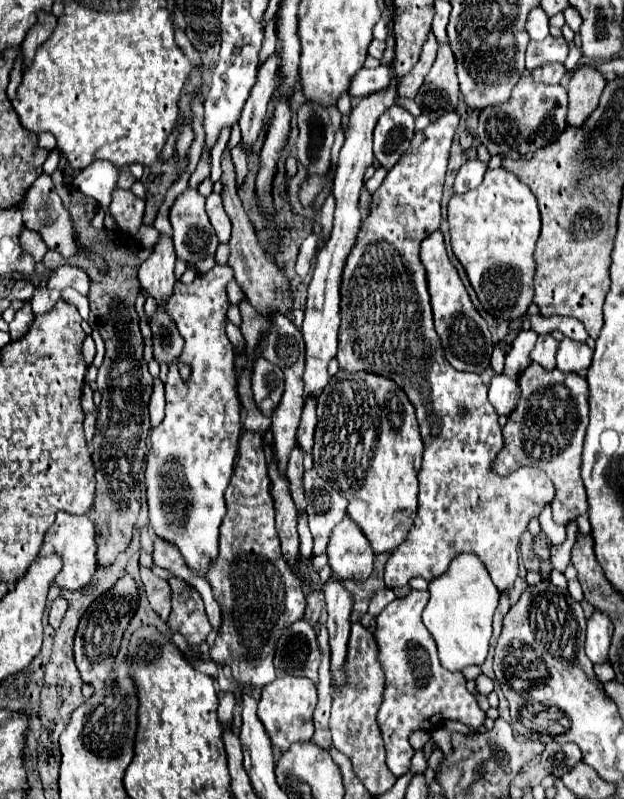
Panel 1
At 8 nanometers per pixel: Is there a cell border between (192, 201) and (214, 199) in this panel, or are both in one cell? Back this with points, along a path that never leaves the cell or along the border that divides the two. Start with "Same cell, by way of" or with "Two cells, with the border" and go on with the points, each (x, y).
Two cells, with the border (205, 198), (205, 210), (208, 214), (208, 217), (210, 218), (210, 221), (212, 222), (212, 225), (215, 227), (219, 243)

